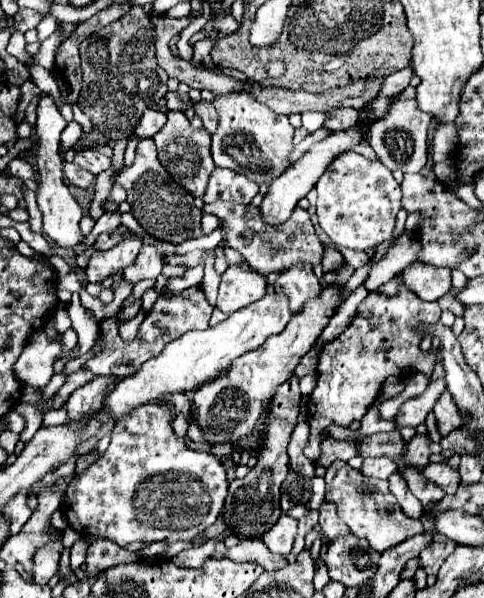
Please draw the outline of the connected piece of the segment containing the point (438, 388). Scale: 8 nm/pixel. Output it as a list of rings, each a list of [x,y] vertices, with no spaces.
[[[436,379],[436,381],[430,381],[428,389],[420,395],[420,397],[414,397],[414,399],[408,399],[398,415],[394,417],[394,423],[396,423],[396,431],[404,429],[404,427],[418,427],[424,423],[426,415],[432,411],[434,403],[436,403],[436,397],[440,397],[440,393],[446,389],[446,381],[444,379]]]

